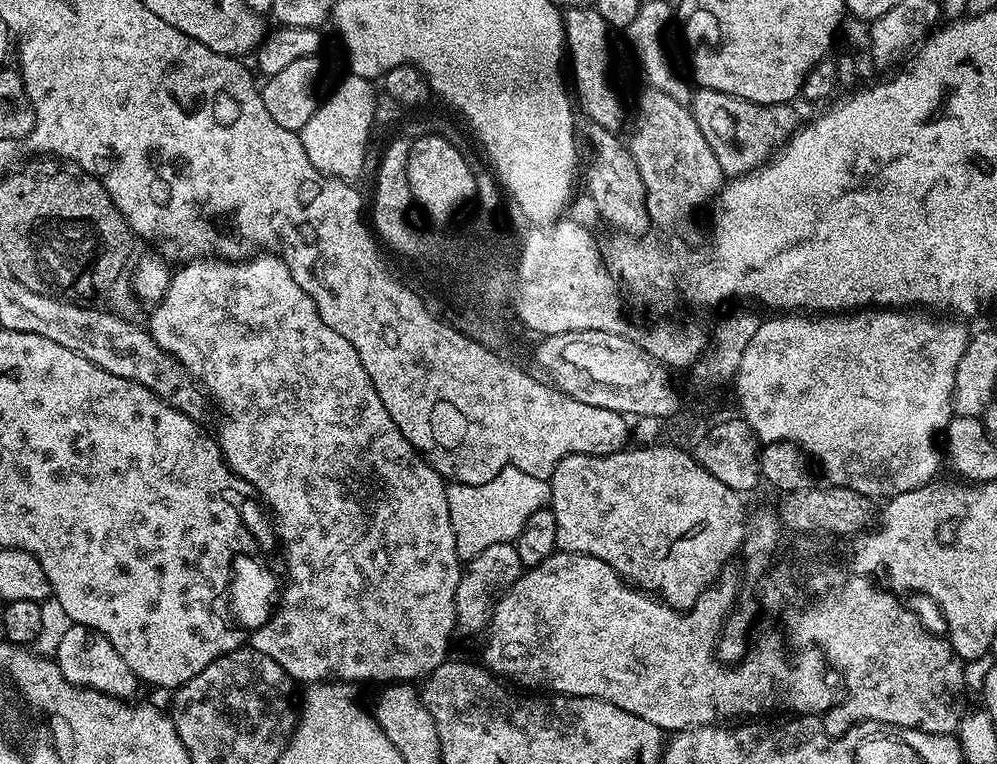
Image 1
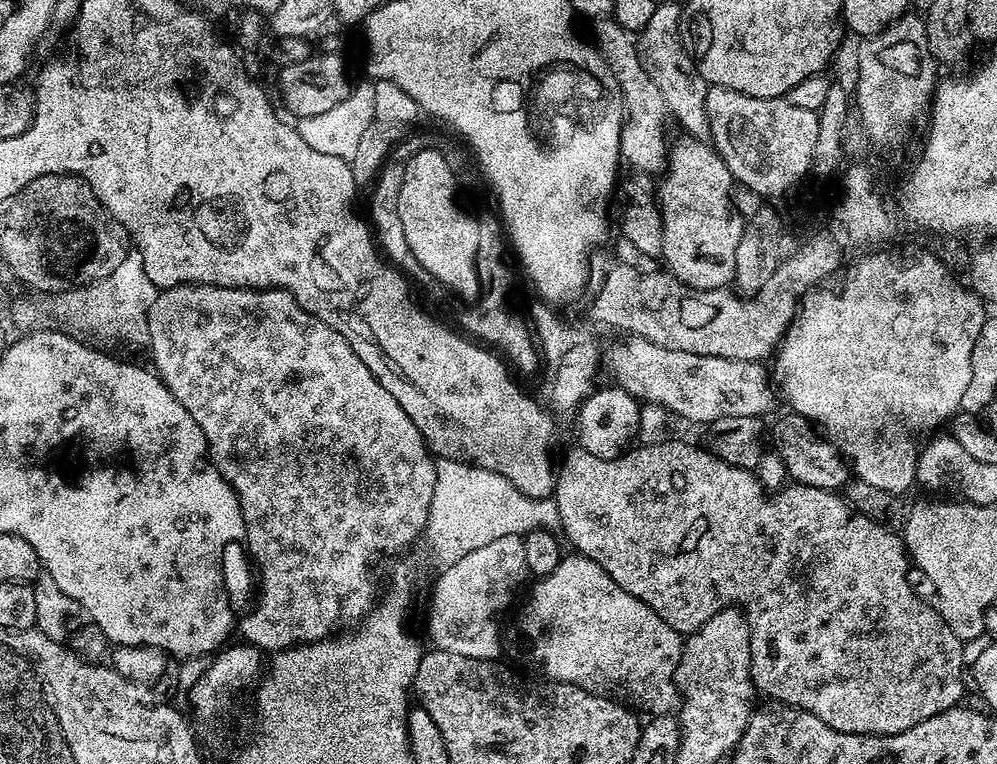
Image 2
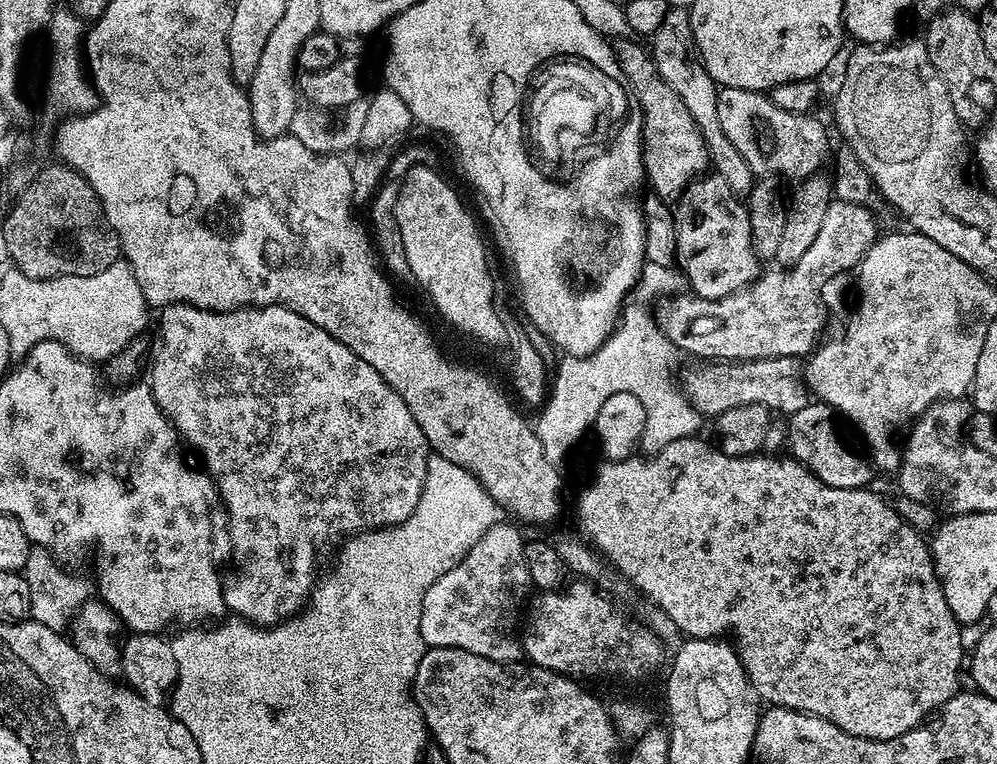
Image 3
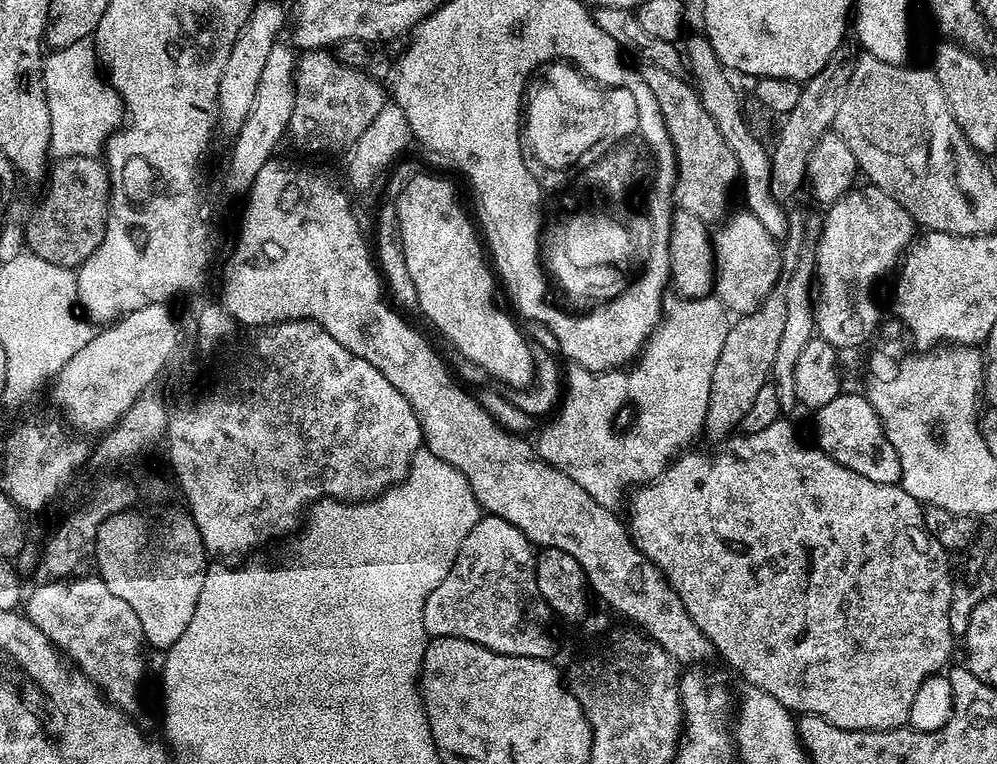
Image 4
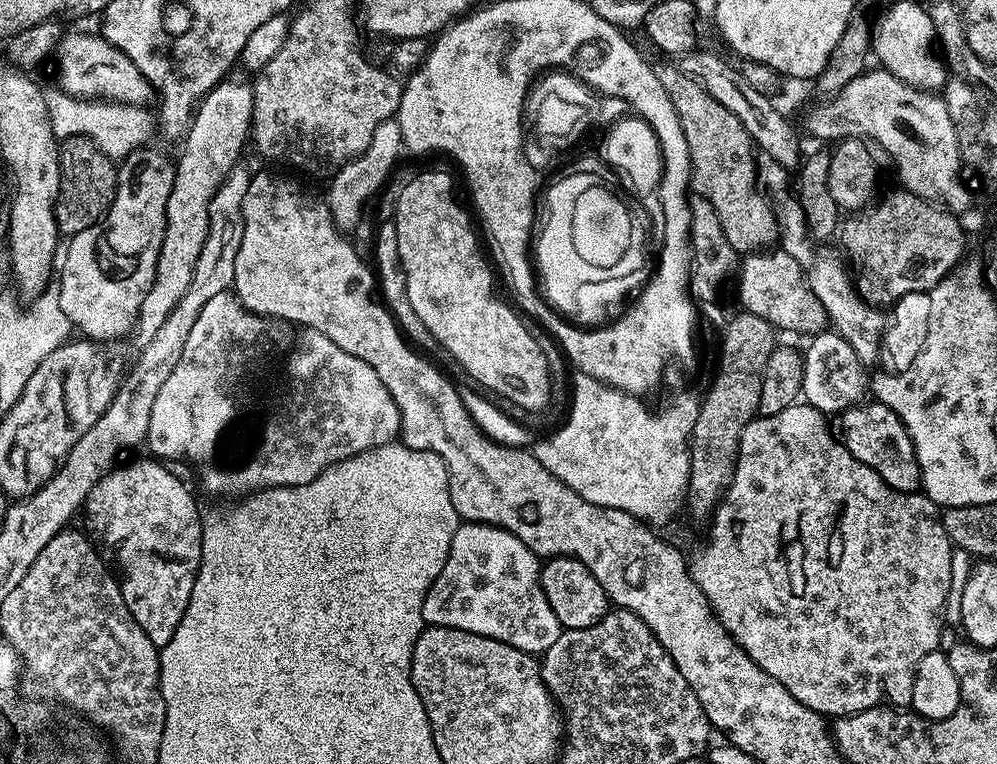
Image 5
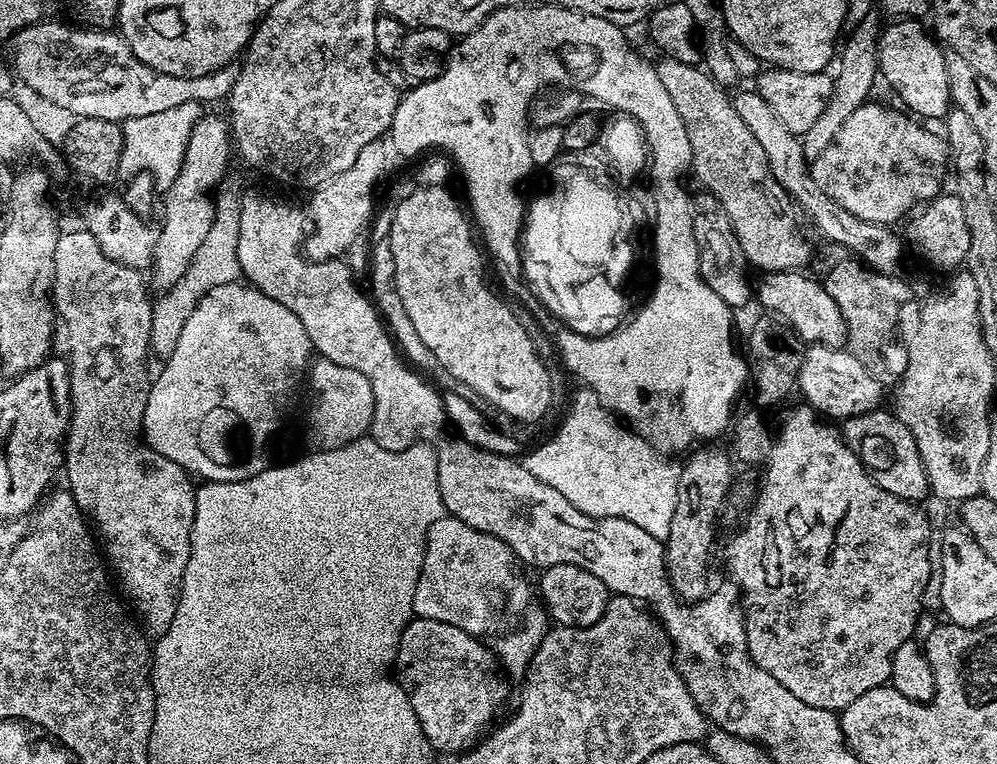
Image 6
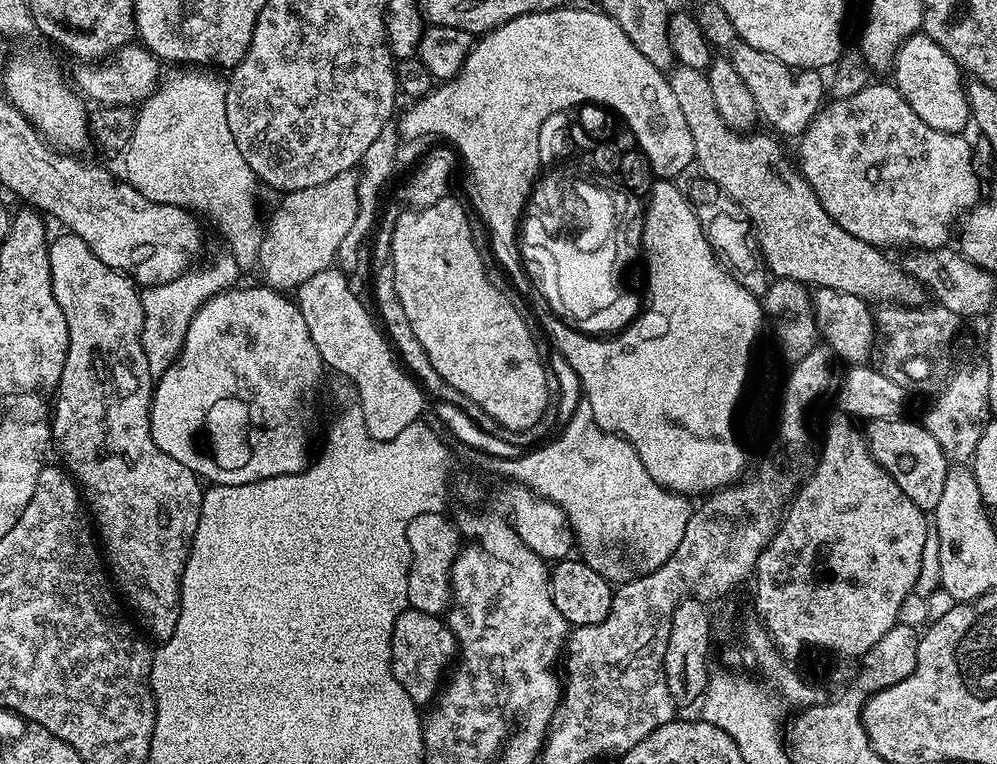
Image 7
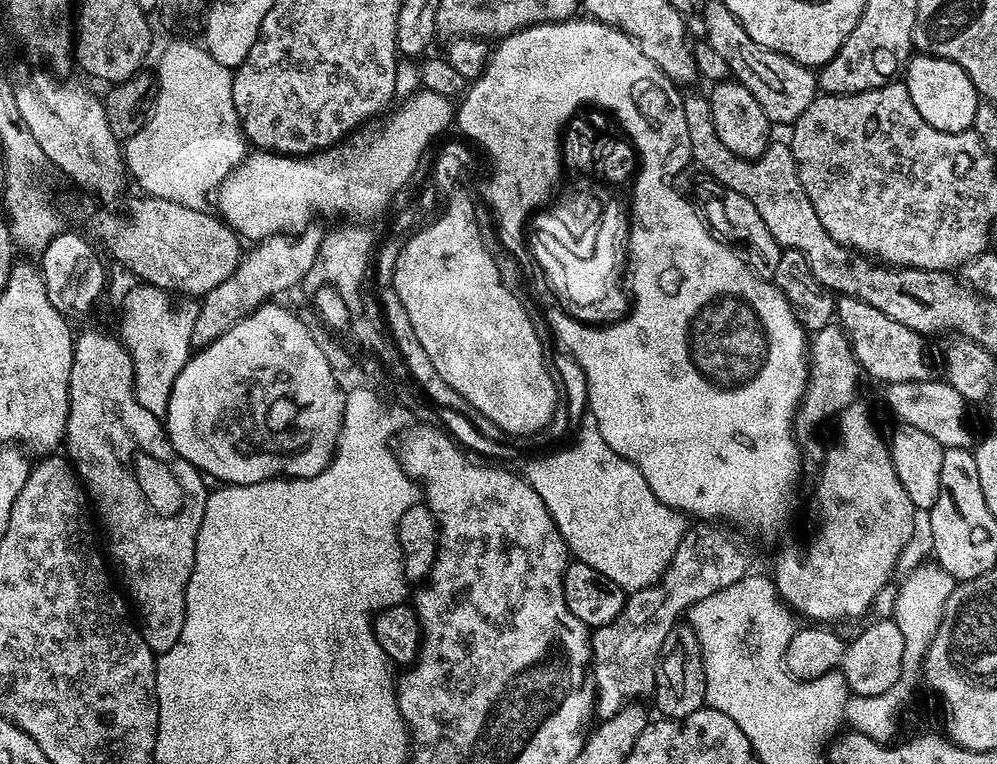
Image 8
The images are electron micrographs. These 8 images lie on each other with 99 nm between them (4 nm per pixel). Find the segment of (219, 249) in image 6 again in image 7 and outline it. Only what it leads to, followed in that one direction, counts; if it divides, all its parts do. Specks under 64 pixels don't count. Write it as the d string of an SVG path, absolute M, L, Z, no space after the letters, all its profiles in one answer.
M229 252L216 255L202 268L193 267L176 279L168 283L147 287L142 293L144 310L142 346L150 372L154 378L169 369L169 366L180 356L181 348L185 344L186 330L193 321L194 314L212 296L227 292L237 285L240 271L237 262Z

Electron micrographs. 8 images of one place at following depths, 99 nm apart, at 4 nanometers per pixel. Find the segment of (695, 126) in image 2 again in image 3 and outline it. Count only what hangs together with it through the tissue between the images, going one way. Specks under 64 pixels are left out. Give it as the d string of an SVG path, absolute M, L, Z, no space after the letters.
M669 7L666 18L662 18L662 26L658 26L656 33L650 38L652 61L656 63L656 73L682 98L686 110L690 110L690 118L698 126L702 138L708 147L711 167L717 176L728 176L732 172L745 171L744 160L738 153L728 146L726 134L722 134L722 126L718 126L718 86L710 78L700 61L700 54L696 51L694 30L690 26L690 11L687 7Z

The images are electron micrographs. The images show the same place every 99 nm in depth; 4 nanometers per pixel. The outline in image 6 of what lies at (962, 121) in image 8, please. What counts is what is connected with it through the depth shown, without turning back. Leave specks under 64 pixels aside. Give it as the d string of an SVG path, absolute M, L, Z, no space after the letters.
M904 18L899 22L892 22L889 28L887 25L879 41L878 60L882 65L883 75L884 72L888 75L893 90L900 95L901 102L905 104L903 107L917 117L925 116L920 118L928 121L936 120L939 116L947 117L953 98L952 87L948 81L945 49L933 39L929 29L927 32L920 23L916 18Z

